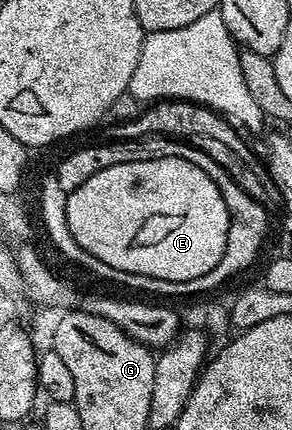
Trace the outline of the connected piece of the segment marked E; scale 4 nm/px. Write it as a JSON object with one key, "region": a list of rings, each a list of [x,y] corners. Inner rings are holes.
{"region":[[[146,158],[102,168],[71,191],[66,220],[78,245],[115,270],[161,280],[206,276],[222,260],[228,235],[228,209],[222,192],[190,160]]]}

